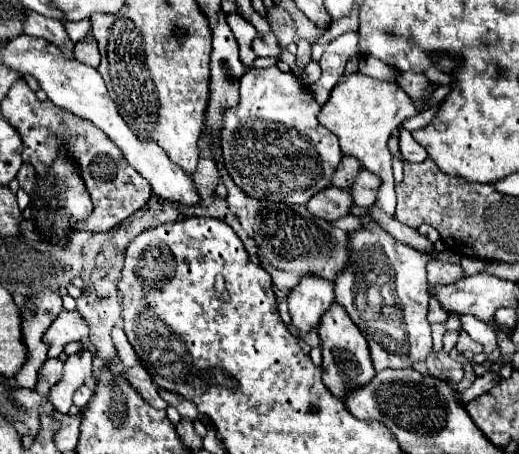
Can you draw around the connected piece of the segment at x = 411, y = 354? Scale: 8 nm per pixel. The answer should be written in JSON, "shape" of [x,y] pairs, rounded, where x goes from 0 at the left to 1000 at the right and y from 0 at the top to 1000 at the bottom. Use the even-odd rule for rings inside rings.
{"shape":[[[709,474],[697,478],[705,504],[674,513],[674,579],[671,593],[644,623],[647,667],[663,676],[713,760],[713,782],[724,817],[740,813],[790,813],[813,800],[832,778],[832,733],[821,703],[825,685],[825,619],[821,584],[829,570],[886,581],[888,564],[867,553],[821,559],[748,518]],[[709,637],[728,637],[732,663],[713,663]]]}

